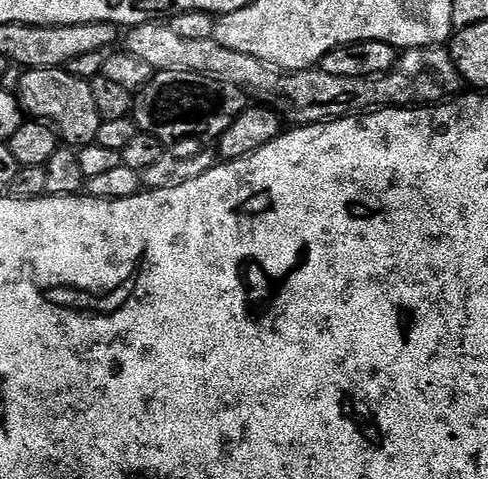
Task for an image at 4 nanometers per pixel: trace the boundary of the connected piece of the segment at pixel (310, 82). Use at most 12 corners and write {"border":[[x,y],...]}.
{"border":[[161,21],[124,52],[157,73],[234,85],[293,127],[436,107],[463,89],[448,48],[382,77],[290,73]]}

